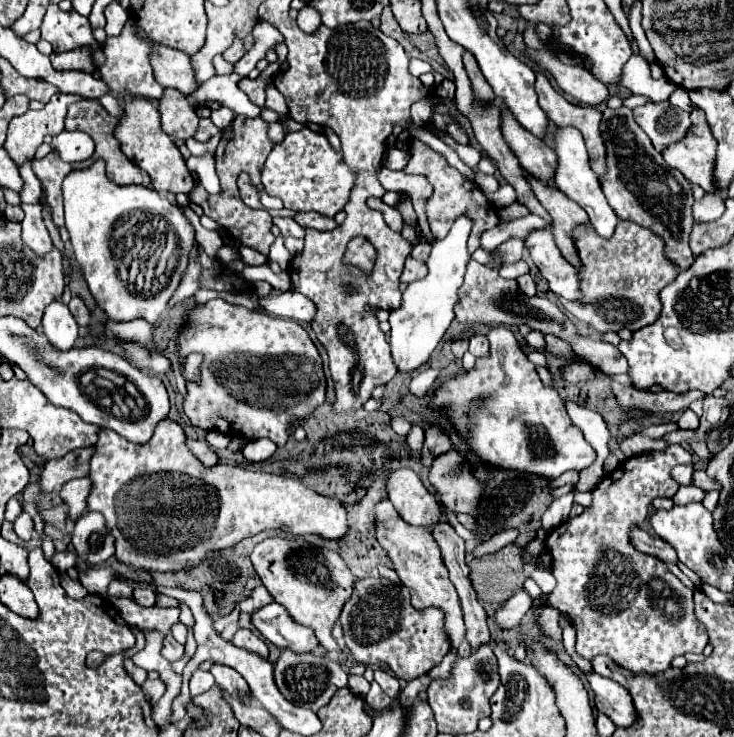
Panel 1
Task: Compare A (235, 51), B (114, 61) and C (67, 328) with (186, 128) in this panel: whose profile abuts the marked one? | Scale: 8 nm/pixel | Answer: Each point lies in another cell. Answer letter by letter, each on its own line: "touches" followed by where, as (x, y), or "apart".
A: apart
B: touches (160, 95)
C: apart

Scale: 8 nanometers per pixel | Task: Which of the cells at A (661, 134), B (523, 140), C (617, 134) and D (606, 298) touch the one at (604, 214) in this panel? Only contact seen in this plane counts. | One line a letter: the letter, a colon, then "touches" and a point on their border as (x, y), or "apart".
A: apart
B: touches (554, 167)
C: touches (606, 198)
D: touches (600, 234)

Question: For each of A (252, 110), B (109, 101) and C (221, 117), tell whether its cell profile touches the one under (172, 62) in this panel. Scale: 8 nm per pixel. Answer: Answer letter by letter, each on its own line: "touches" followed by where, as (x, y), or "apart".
A: touches (194, 90)
B: apart
C: apart

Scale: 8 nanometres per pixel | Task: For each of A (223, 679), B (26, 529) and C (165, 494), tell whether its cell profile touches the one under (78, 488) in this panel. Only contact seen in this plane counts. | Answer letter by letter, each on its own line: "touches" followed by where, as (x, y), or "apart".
A: apart
B: apart
C: touches (88, 492)

